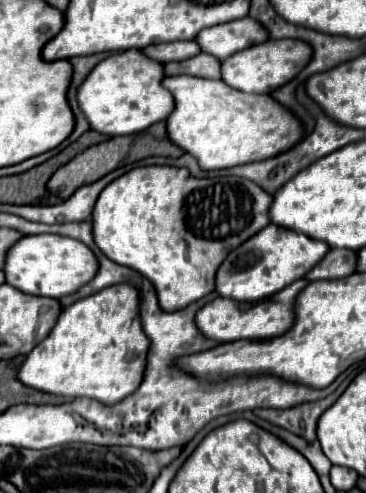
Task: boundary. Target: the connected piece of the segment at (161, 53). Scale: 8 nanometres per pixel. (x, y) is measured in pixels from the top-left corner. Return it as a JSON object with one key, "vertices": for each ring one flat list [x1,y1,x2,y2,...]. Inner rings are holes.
{"vertices":[[176,41,176,43,160,43,160,45,148,45,142,51,146,57,158,61,158,63,170,63,170,61,184,61,198,53,198,45,194,41]]}

